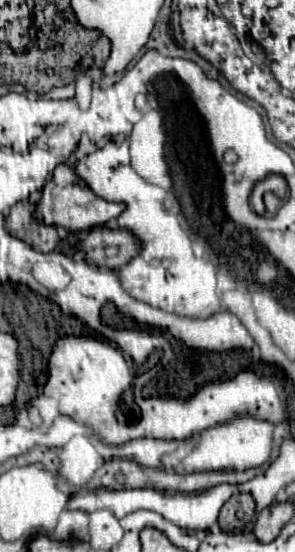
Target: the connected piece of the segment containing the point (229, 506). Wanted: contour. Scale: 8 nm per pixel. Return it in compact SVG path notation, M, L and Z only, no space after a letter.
M236 493L230 497L230 501L224 503L218 525L222 531L232 529L244 529L254 517L254 499L248 493Z

